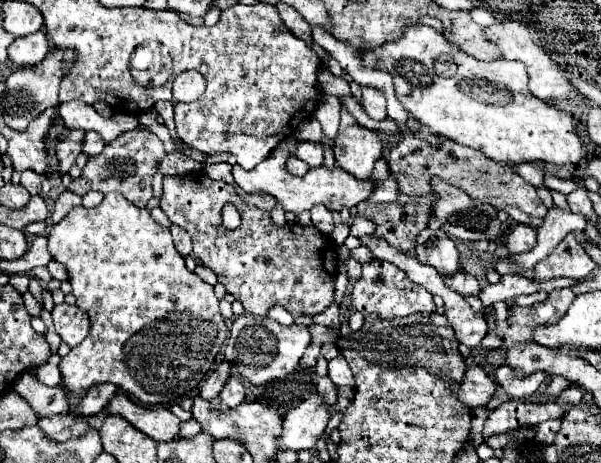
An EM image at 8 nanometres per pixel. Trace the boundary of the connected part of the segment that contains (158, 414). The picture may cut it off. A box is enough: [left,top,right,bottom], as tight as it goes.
[108,392,180,442]

